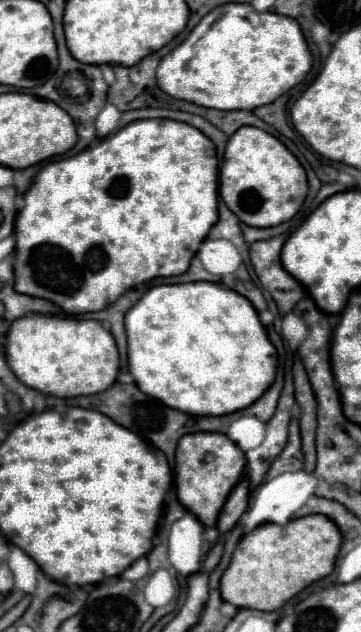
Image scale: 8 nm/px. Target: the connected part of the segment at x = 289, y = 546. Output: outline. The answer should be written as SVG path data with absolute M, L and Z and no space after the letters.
M313 514L311 518L295 518L285 526L261 524L237 544L229 568L221 576L221 598L237 608L273 612L291 600L309 584L329 576L341 546L339 530Z

